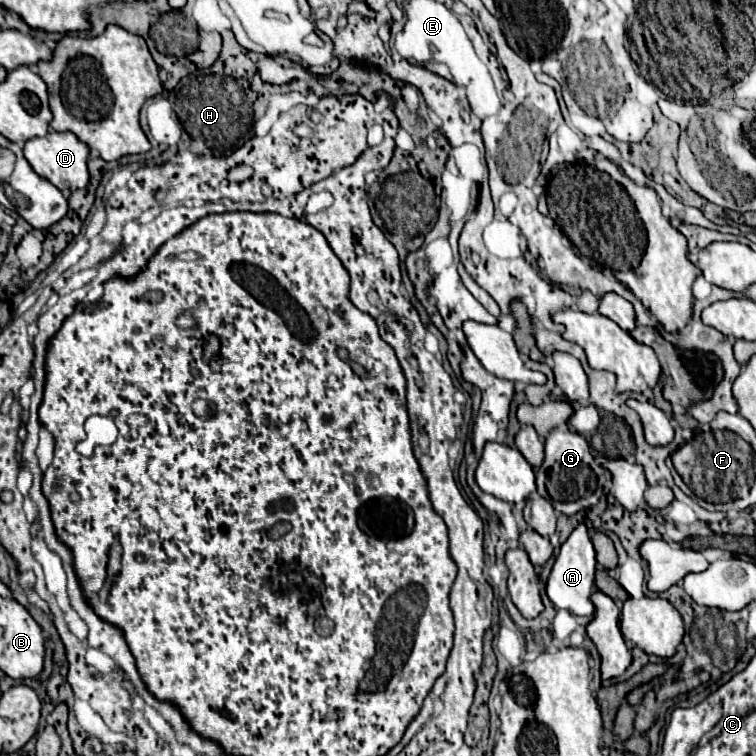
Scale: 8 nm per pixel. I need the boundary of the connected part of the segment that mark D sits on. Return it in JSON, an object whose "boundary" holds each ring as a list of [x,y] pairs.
{"boundary":[[[48,132],[42,138],[32,138],[24,146],[24,156],[40,178],[46,178],[62,192],[74,192],[78,188],[86,188],[90,182],[86,166],[88,146],[82,140],[78,140],[78,136],[72,132]]]}

